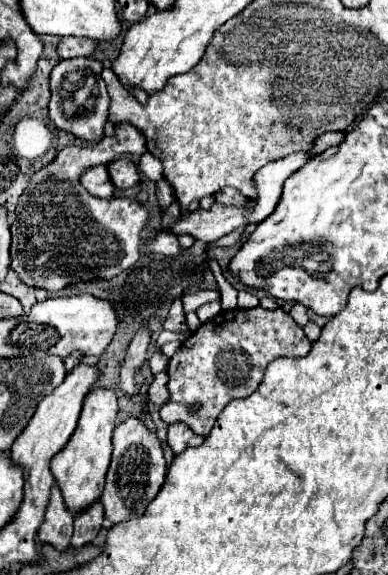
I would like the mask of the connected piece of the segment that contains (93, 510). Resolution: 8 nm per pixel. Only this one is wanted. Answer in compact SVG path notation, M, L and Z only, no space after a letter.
M96 501L86 511L76 515L72 545L74 547L84 547L84 545L92 543L94 537L98 535L100 527L102 527L102 519L104 519L104 507L100 505L100 501Z

